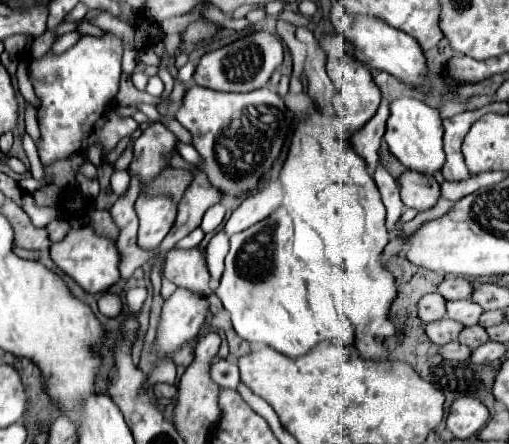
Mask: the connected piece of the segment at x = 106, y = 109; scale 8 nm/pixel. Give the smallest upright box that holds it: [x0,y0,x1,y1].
[28,34,138,164]

